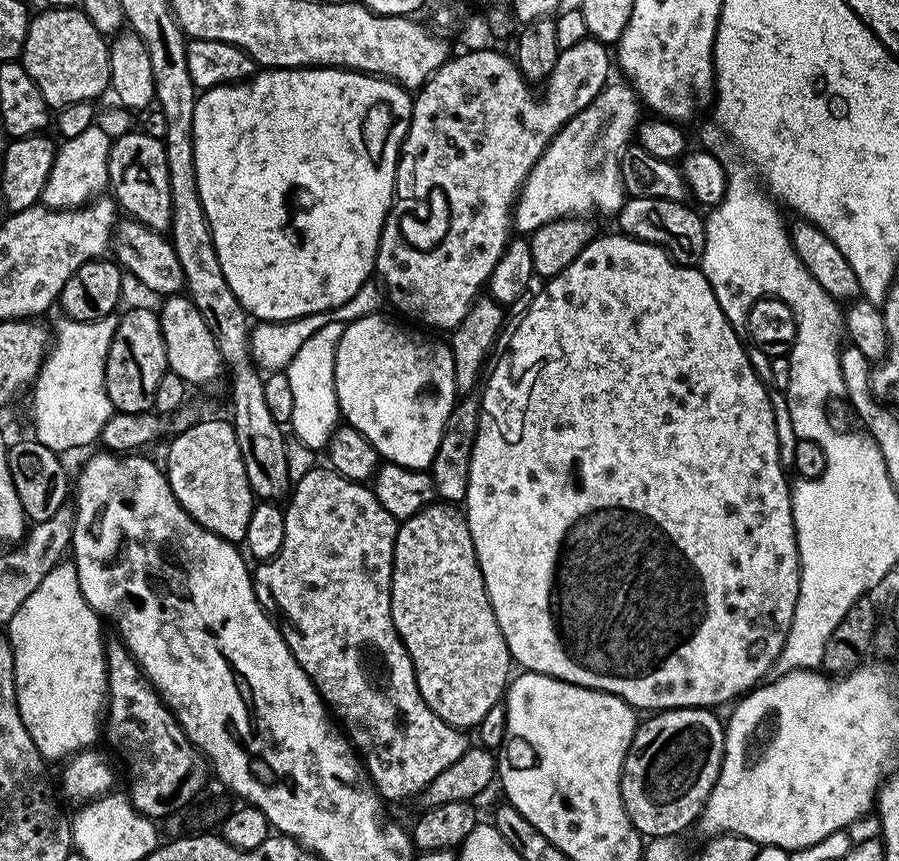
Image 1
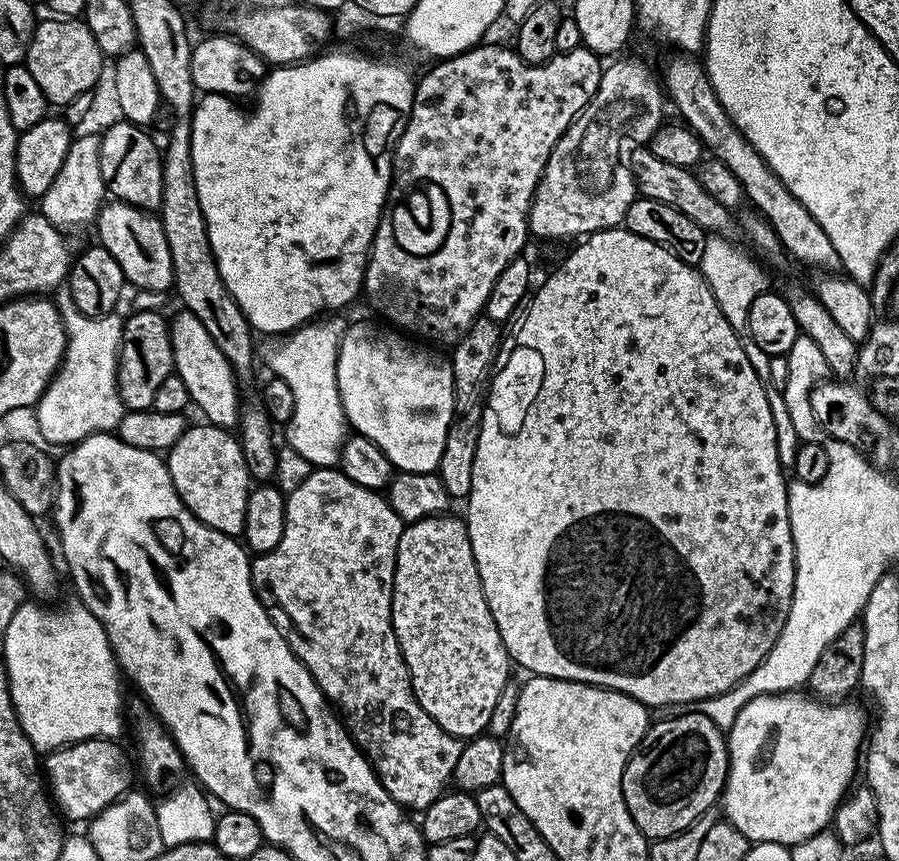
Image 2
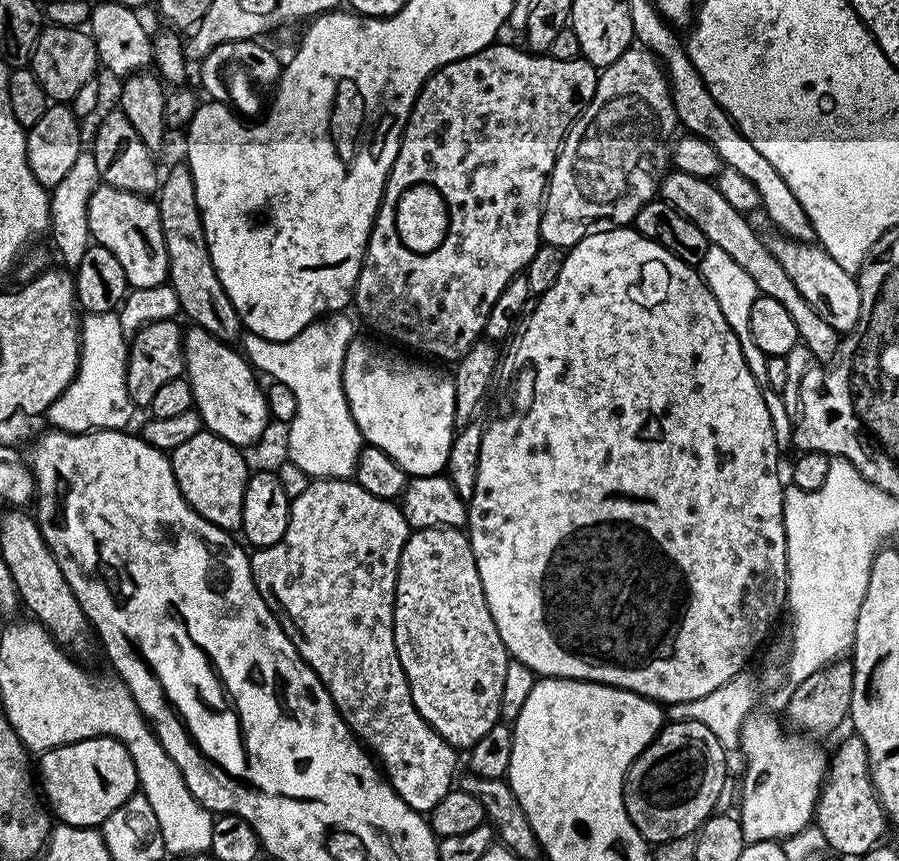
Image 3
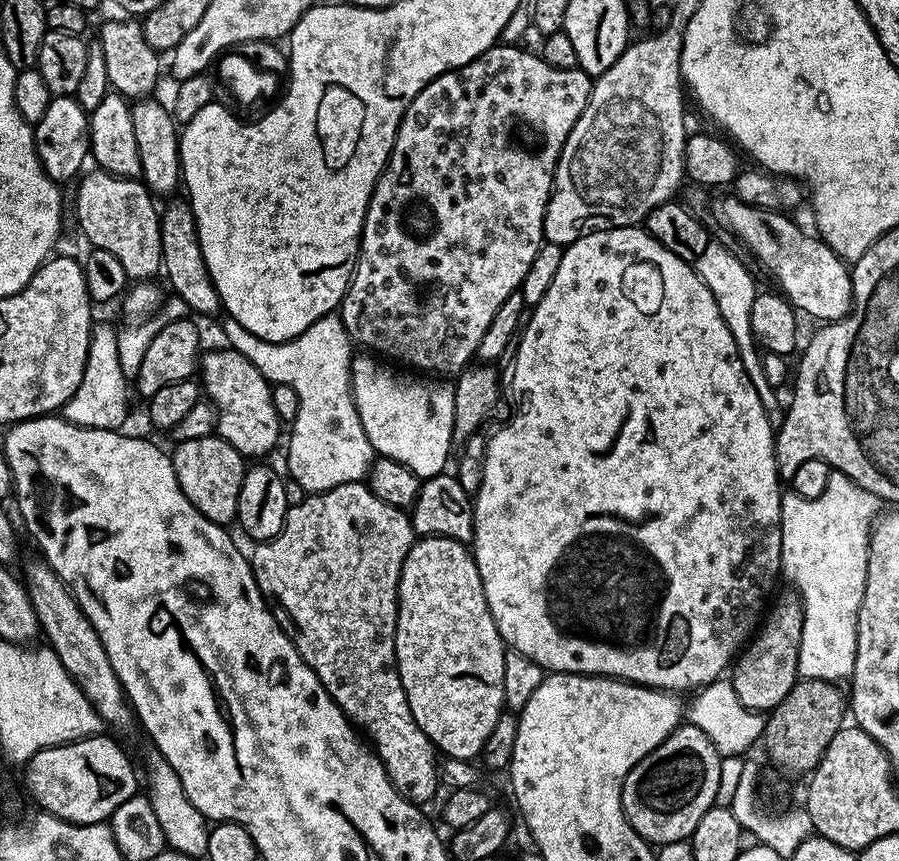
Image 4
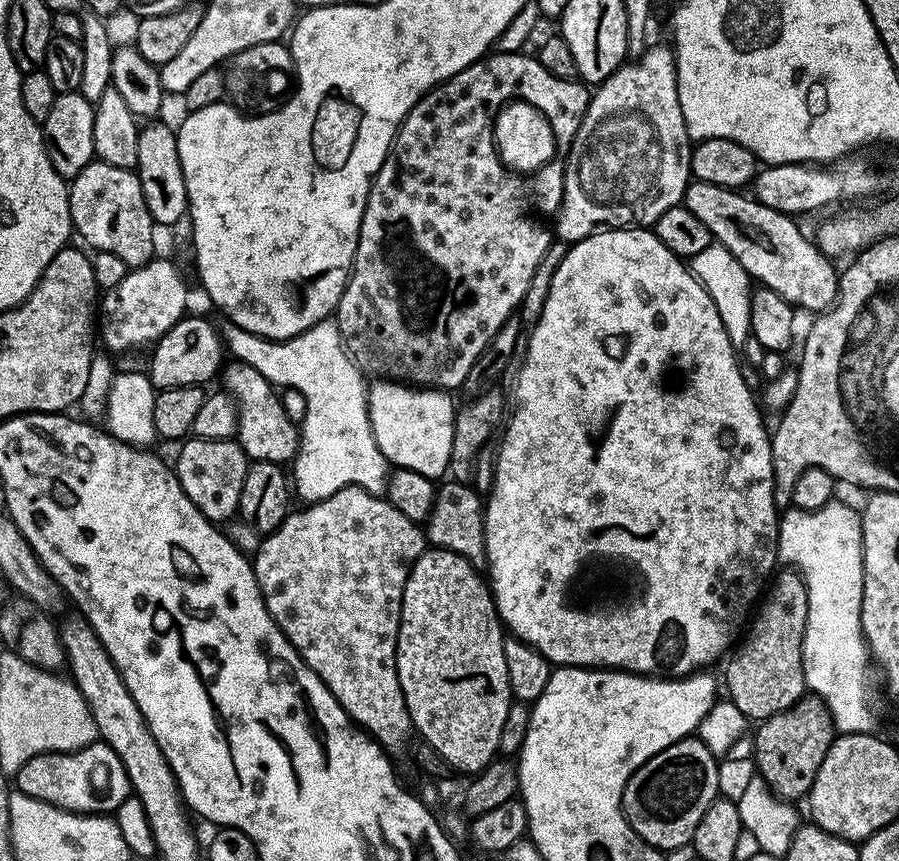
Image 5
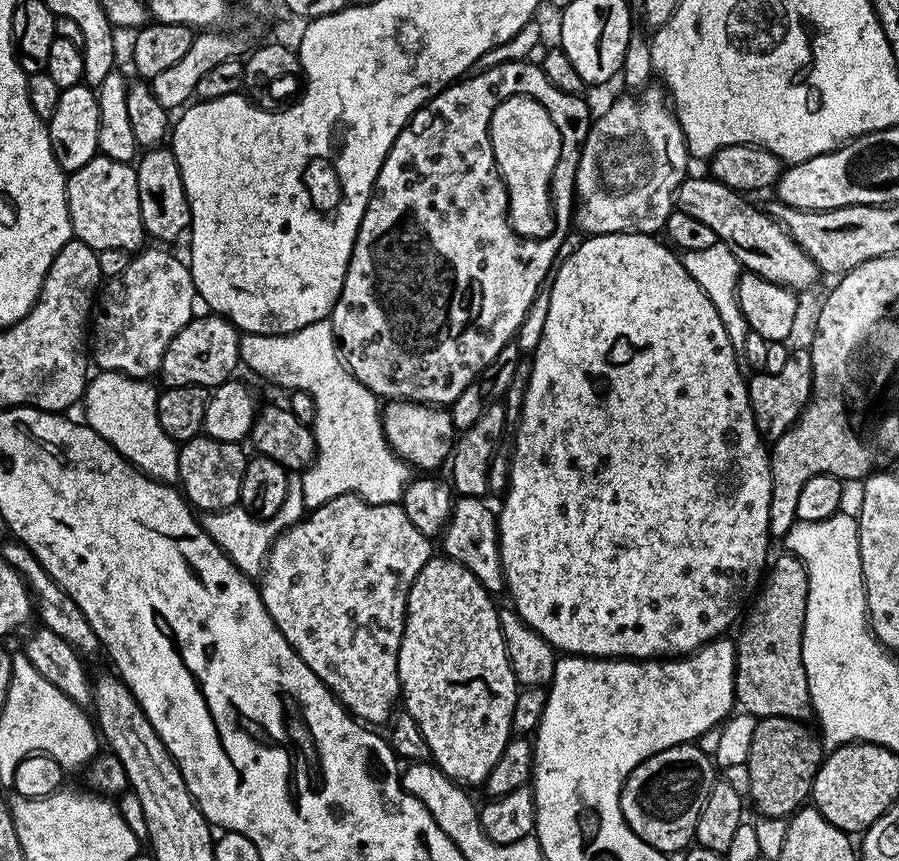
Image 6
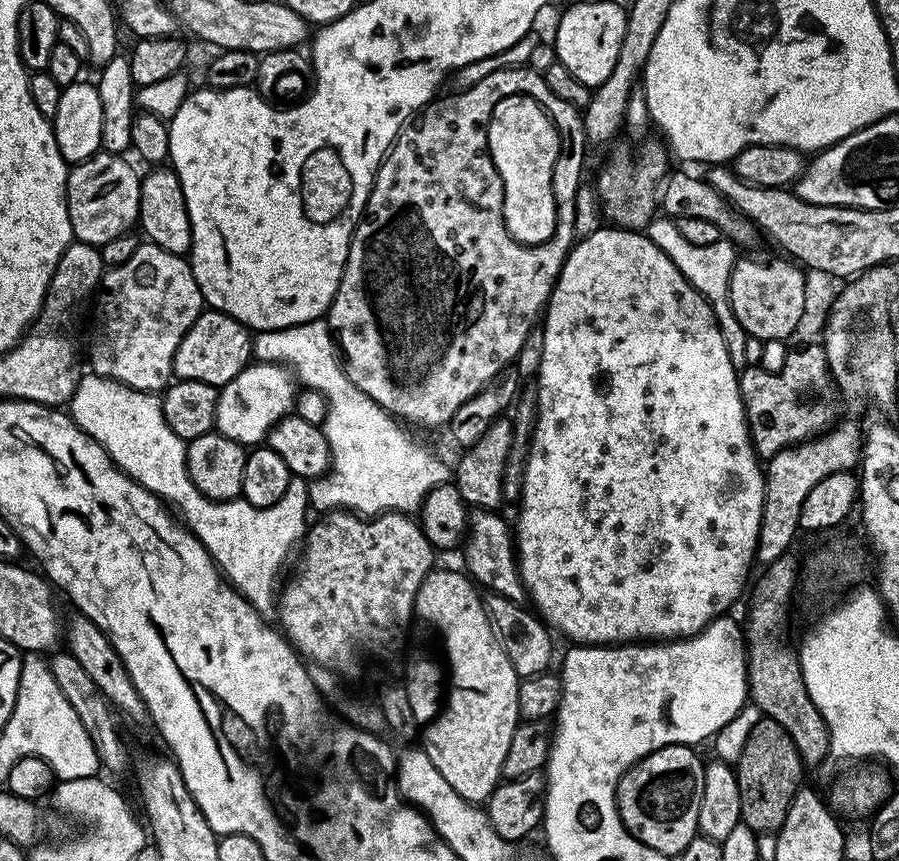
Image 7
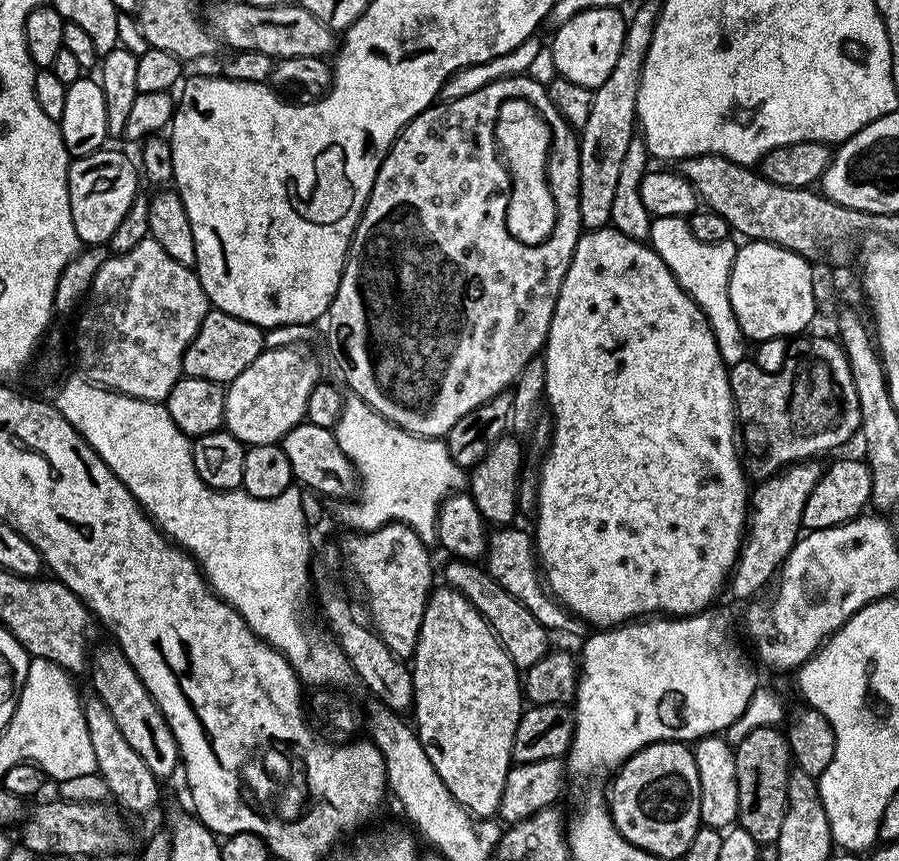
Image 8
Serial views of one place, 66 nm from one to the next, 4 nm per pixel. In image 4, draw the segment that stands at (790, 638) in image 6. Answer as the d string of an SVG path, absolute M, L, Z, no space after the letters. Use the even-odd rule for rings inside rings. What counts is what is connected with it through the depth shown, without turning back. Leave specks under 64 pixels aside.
M788 588L769 607L759 630L739 653L730 681L743 706L751 711L769 712L782 702L799 680L798 654L801 650L804 604L795 589Z

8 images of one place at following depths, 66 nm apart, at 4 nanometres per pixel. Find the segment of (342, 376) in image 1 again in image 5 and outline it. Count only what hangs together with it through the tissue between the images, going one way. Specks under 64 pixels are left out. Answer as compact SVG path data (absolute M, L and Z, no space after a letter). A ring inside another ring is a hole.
M376 378L368 384L368 413L374 438L378 442L378 450L389 462L398 468L409 468L423 476L439 478L448 472L450 462L450 442L454 442L454 422L457 409L452 408L452 400L447 391L439 388L413 386L407 382L397 382Z

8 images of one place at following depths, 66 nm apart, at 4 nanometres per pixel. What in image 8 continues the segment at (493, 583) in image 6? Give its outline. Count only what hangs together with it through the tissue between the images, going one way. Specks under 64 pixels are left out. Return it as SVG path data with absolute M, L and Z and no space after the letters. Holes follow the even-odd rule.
M500 526L489 535L488 550L482 561L483 567L490 574L490 578L494 578L494 582L498 582L498 586L502 586L506 594L518 598L518 602L522 602L522 606L526 606L526 610L530 610L530 614L534 614L534 618L538 618L538 622L542 622L542 626L547 628L549 633L569 632L572 636L583 637L586 632L585 625L564 609L547 589L538 571L533 537L529 533L527 536L522 529L516 527Z

